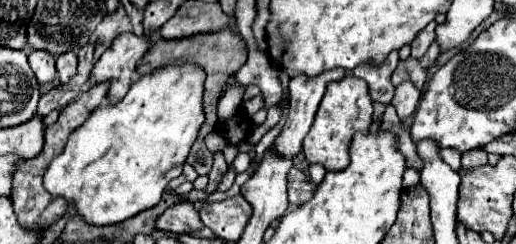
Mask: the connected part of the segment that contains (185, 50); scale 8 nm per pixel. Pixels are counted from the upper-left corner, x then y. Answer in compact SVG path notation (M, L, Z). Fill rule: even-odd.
M222 29L218 33L196 35L196 37L180 39L180 41L158 39L158 41L152 43L148 53L142 57L136 71L138 71L138 75L146 75L146 73L152 73L152 71L168 67L168 65L184 65L184 63L194 63L194 65L198 65L198 67L202 67L206 71L206 81L204 81L204 117L206 119L204 119L204 123L200 127L200 133L198 133L198 137L204 139L214 129L214 125L218 121L216 105L218 105L218 101L222 97L222 91L228 85L228 79L246 63L246 45L230 29Z

